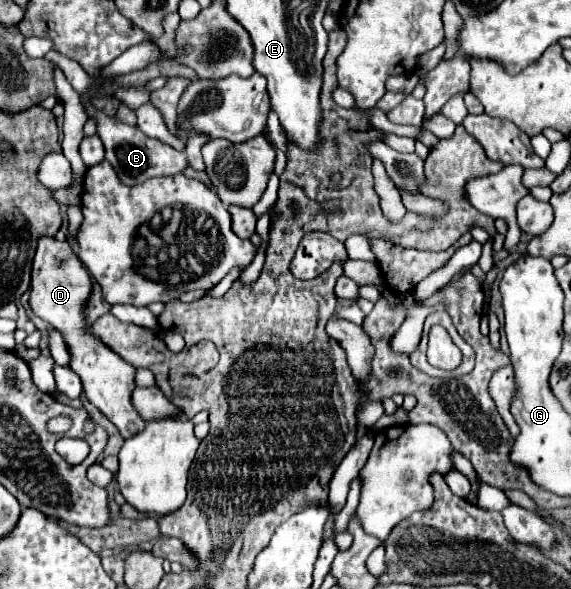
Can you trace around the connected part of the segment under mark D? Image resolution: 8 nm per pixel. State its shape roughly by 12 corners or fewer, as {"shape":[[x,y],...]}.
{"shape":[[40,236],[30,306],[64,334],[86,398],[128,440],[136,368],[86,332],[90,276]]}

